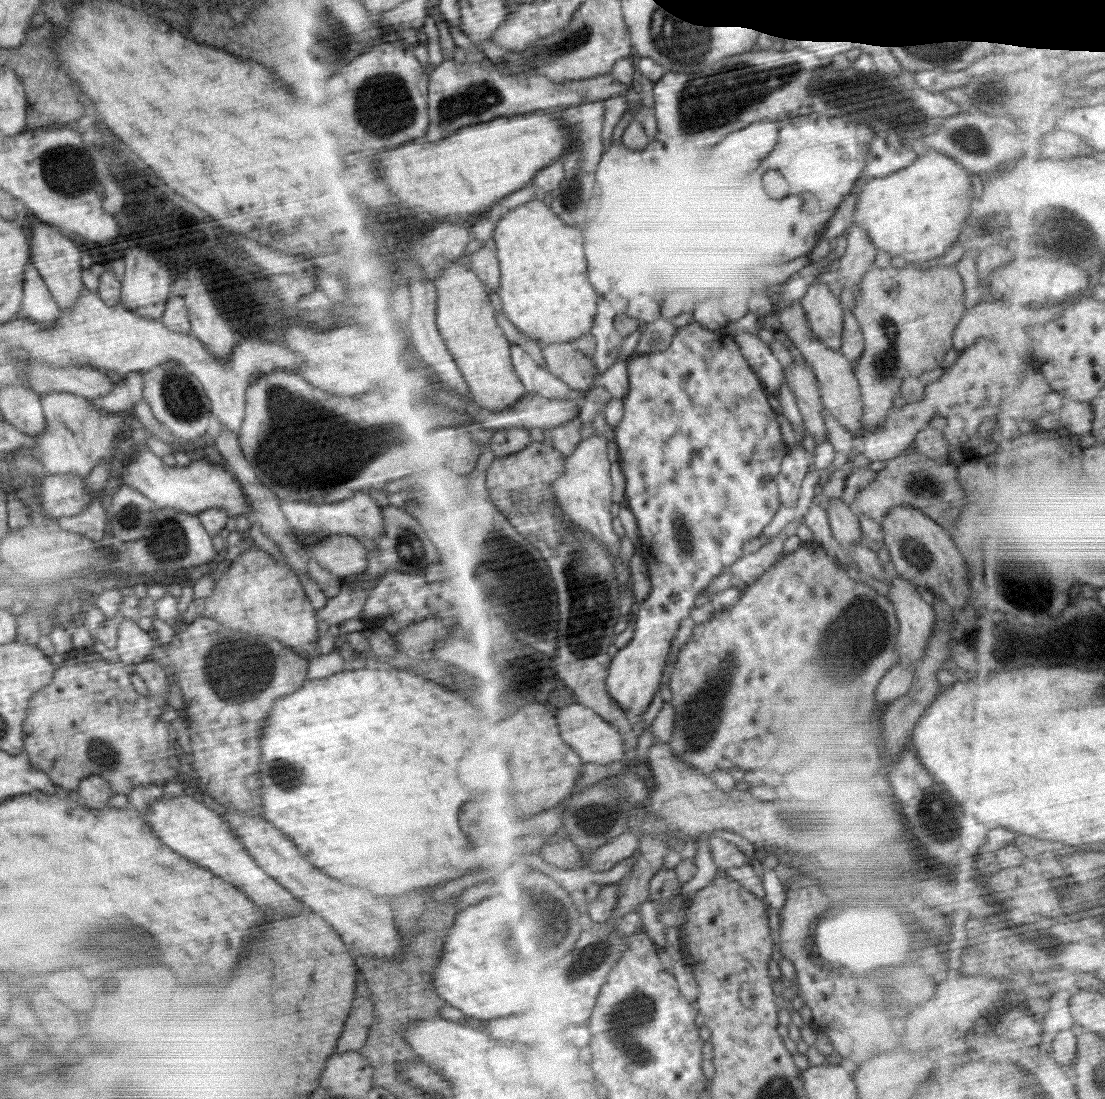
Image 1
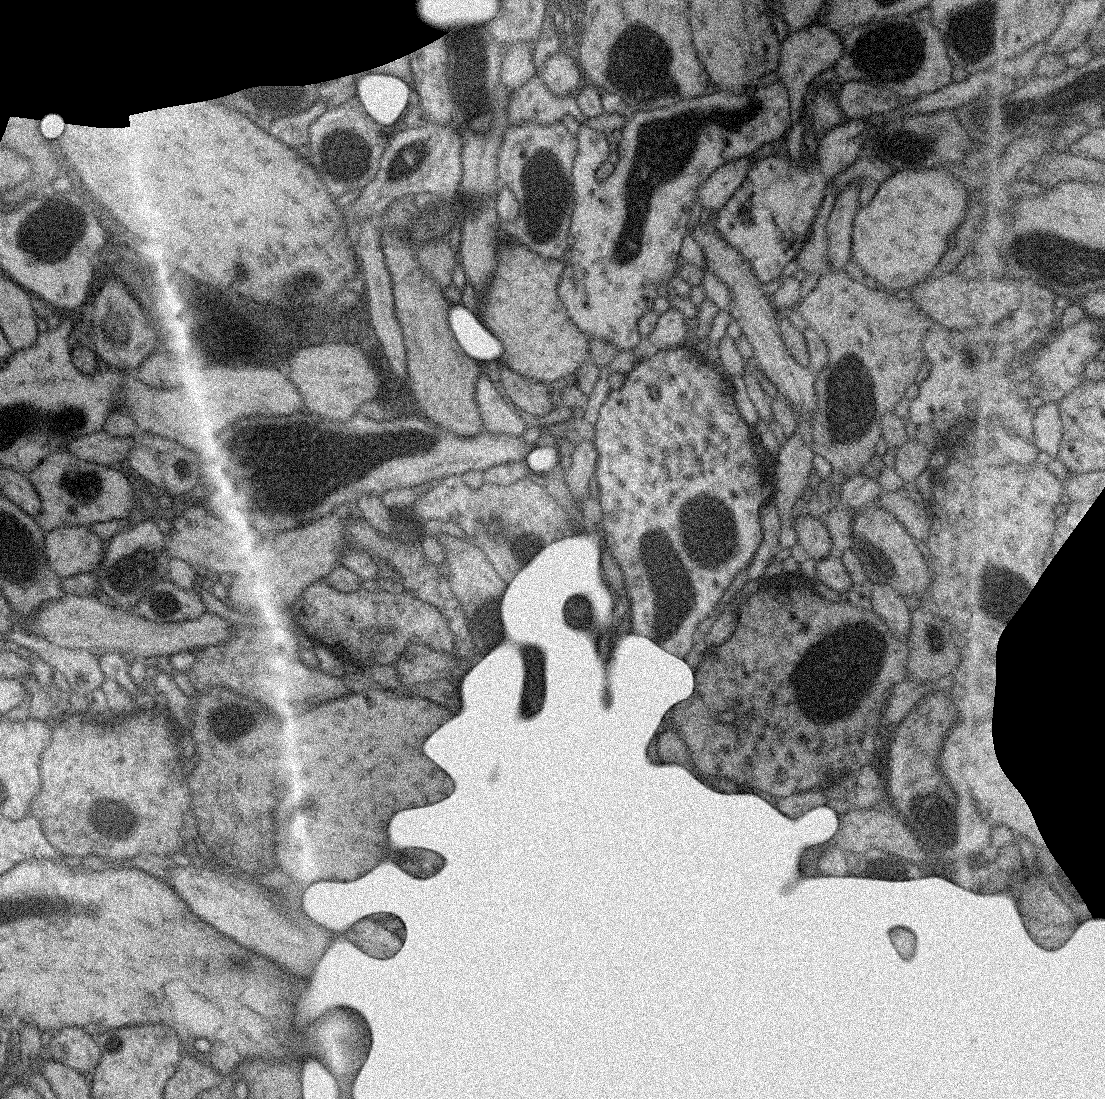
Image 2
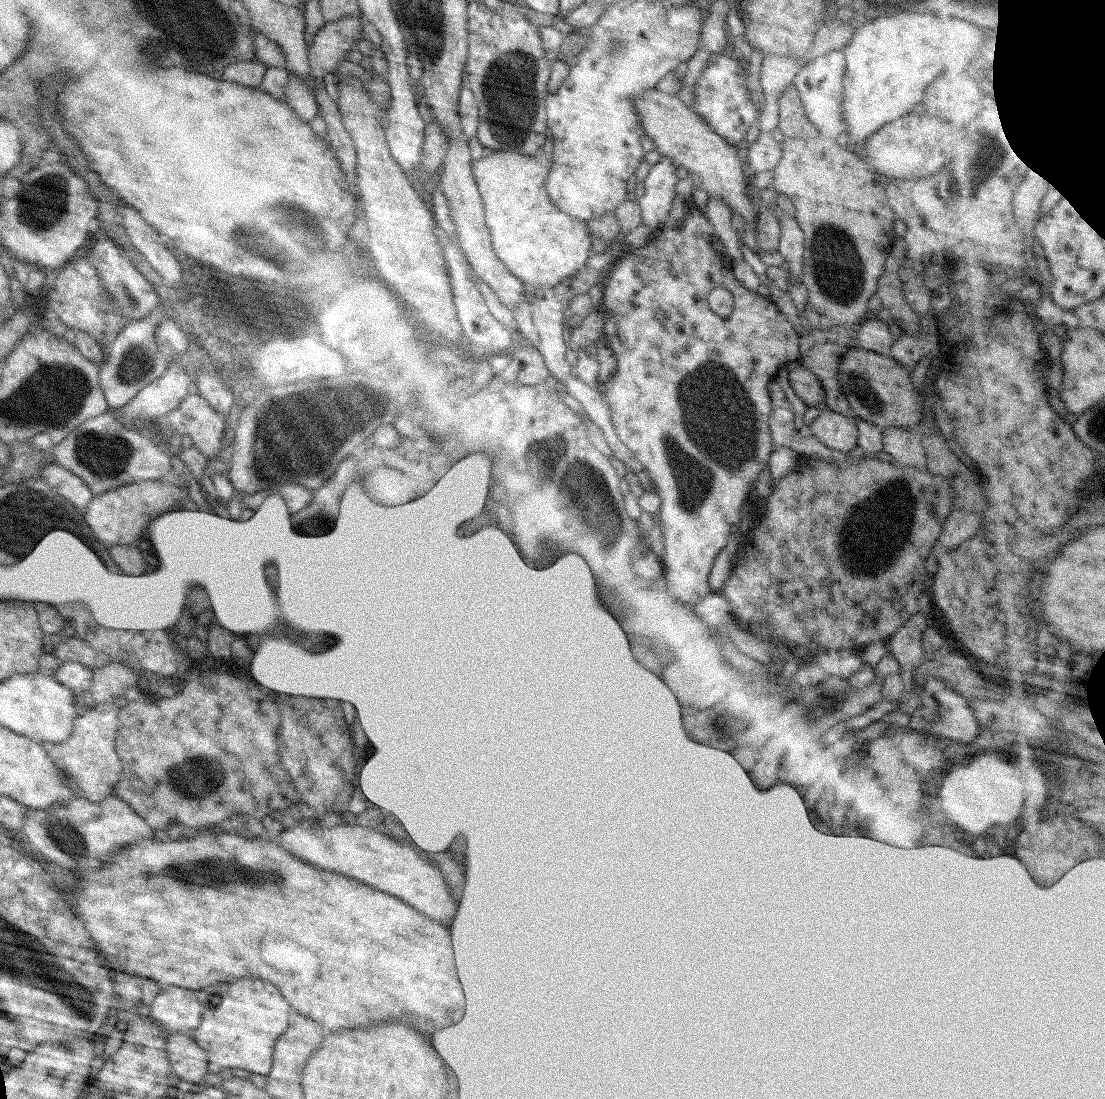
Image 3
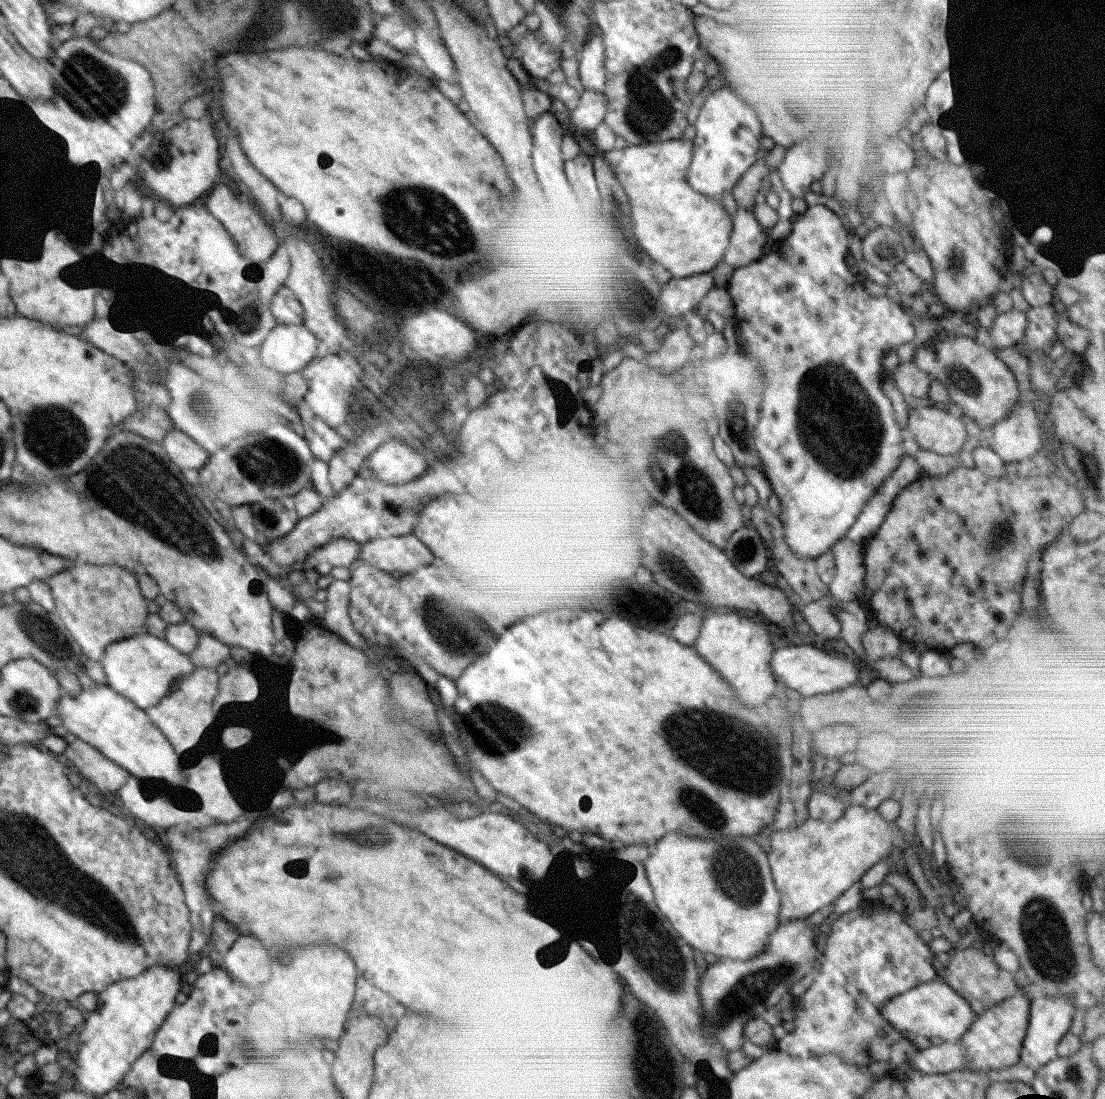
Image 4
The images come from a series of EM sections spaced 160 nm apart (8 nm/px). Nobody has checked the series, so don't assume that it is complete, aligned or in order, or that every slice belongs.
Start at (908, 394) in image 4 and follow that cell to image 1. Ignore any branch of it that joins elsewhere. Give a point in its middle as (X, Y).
(844, 521)

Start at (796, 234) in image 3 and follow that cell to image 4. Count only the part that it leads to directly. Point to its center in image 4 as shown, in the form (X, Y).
(895, 187)

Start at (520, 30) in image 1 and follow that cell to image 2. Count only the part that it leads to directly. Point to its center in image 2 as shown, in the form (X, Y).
(518, 70)

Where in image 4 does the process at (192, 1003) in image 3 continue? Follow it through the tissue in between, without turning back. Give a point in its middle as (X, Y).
(248, 960)

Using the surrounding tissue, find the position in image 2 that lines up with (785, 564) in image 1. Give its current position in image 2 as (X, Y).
(768, 593)

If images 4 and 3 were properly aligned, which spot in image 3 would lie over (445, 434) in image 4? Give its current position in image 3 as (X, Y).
(346, 466)

